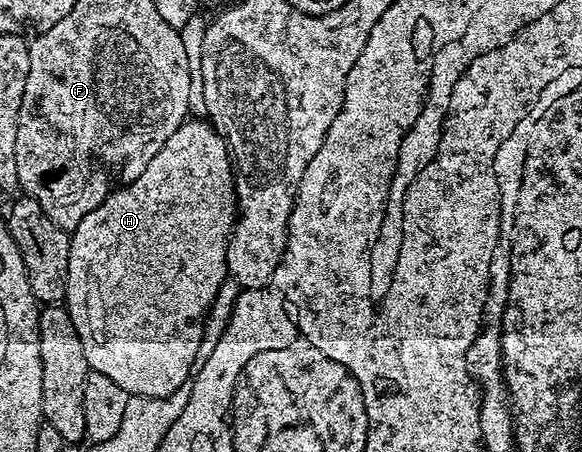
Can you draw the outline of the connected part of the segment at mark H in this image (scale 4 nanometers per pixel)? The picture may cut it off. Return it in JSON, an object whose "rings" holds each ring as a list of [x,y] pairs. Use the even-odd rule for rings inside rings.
{"rings":[[[186,119],[166,139],[162,151],[146,163],[146,171],[138,175],[128,185],[113,189],[106,200],[90,215],[86,215],[71,230],[68,243],[68,273],[64,277],[63,304],[70,315],[70,323],[74,323],[74,331],[82,345],[82,355],[86,359],[89,370],[106,375],[106,379],[114,379],[118,387],[122,387],[133,397],[171,397],[179,394],[189,384],[194,373],[196,347],[200,343],[200,333],[196,330],[196,320],[207,311],[220,289],[220,284],[226,281],[226,247],[228,234],[234,224],[234,190],[232,188],[232,171],[228,160],[228,149],[224,141],[217,136],[215,129],[207,120],[192,121]]]}

